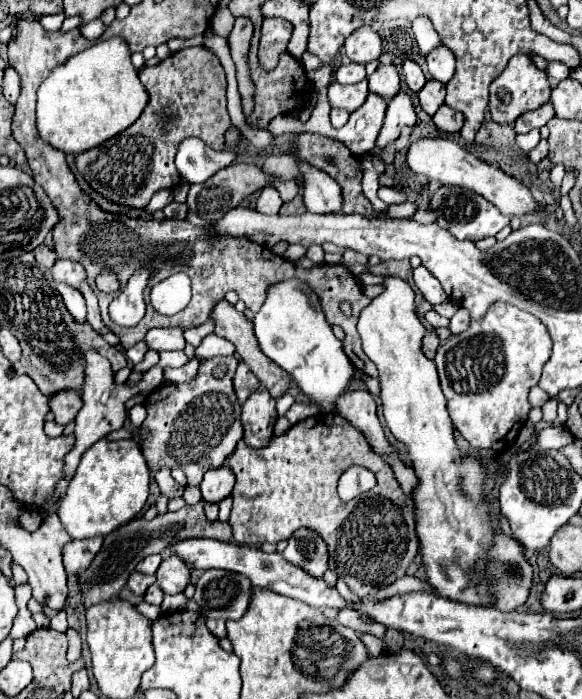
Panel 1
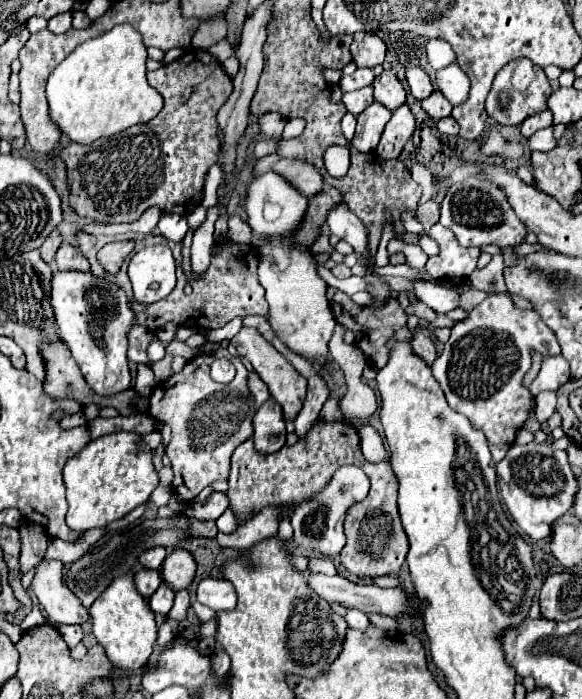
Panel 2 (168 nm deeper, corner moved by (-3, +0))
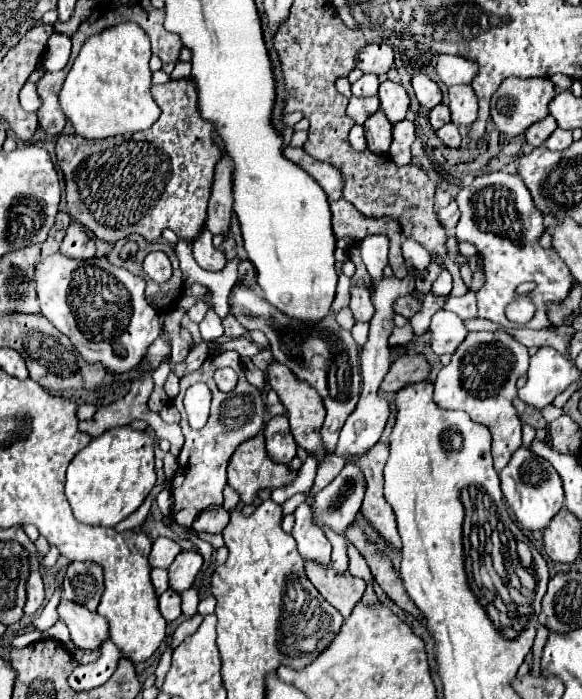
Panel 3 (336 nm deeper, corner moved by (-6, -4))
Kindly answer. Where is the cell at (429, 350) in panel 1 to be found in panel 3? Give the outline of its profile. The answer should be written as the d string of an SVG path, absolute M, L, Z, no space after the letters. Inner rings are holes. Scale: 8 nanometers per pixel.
M406 354L400 356L392 362L388 374L382 380L382 390L388 394L394 394L402 388L406 388L406 384L416 384L426 380L430 374L430 366L424 360L424 356L420 354Z

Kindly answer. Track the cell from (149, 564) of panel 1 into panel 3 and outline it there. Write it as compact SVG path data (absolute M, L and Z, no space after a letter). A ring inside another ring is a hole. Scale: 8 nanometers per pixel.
M156 538L152 544L152 552L150 552L150 566L152 568L168 568L174 558L180 554L180 546L178 542L170 540L170 538Z

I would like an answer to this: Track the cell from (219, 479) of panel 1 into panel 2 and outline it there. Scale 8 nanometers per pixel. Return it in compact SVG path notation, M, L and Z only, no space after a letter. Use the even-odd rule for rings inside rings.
M211 492L203 506L187 506L185 514L189 516L189 512L193 512L195 520L217 520L223 514L223 510L227 510L227 506L229 500L223 492Z

